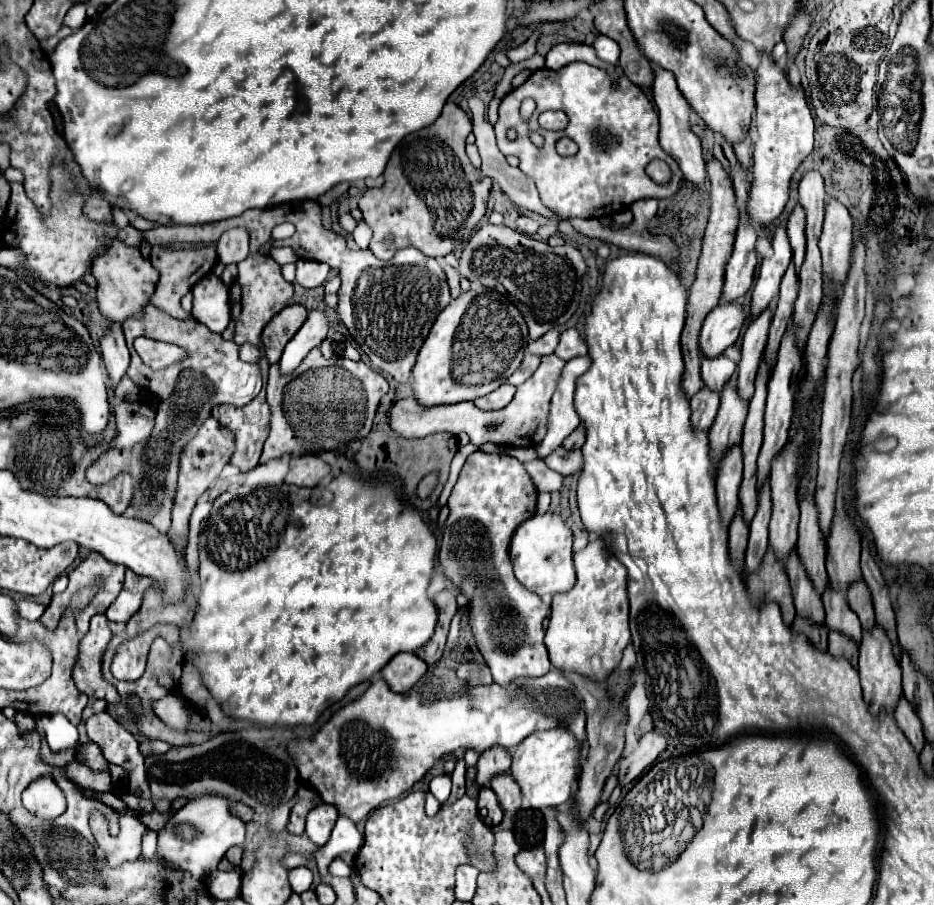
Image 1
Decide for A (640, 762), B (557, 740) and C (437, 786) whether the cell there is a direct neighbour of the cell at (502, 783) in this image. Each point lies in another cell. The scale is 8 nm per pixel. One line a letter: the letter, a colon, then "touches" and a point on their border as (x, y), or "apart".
A: apart
B: touches (517, 783)
C: apart

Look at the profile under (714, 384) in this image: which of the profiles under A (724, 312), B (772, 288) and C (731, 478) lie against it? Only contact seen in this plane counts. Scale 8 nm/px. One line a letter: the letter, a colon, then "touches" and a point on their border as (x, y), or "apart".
A: touches (713, 356)
B: apart
C: apart

